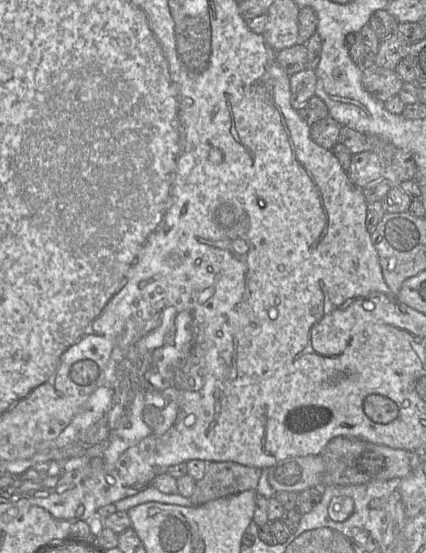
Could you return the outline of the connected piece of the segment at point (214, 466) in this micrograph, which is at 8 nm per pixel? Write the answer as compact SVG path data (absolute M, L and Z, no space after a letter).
M232 461L207 462L205 475L195 483L191 504L199 506L210 500L256 490L261 475L262 469Z

